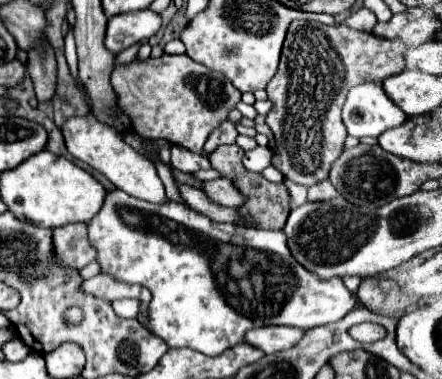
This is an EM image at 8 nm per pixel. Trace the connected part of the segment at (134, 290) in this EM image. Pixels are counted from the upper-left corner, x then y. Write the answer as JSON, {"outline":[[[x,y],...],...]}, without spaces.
{"outline":[[[98,274],[90,280],[82,282],[82,292],[98,296],[102,300],[116,300],[116,298],[134,298],[140,300],[140,312],[138,312],[138,320],[142,322],[142,326],[146,326],[148,320],[148,306],[150,306],[150,292],[138,284],[120,284],[110,276]]]}

